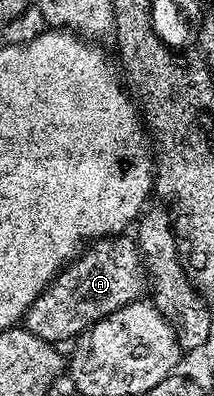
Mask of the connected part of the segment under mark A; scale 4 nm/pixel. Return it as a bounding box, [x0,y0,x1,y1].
[23,234,147,346]

